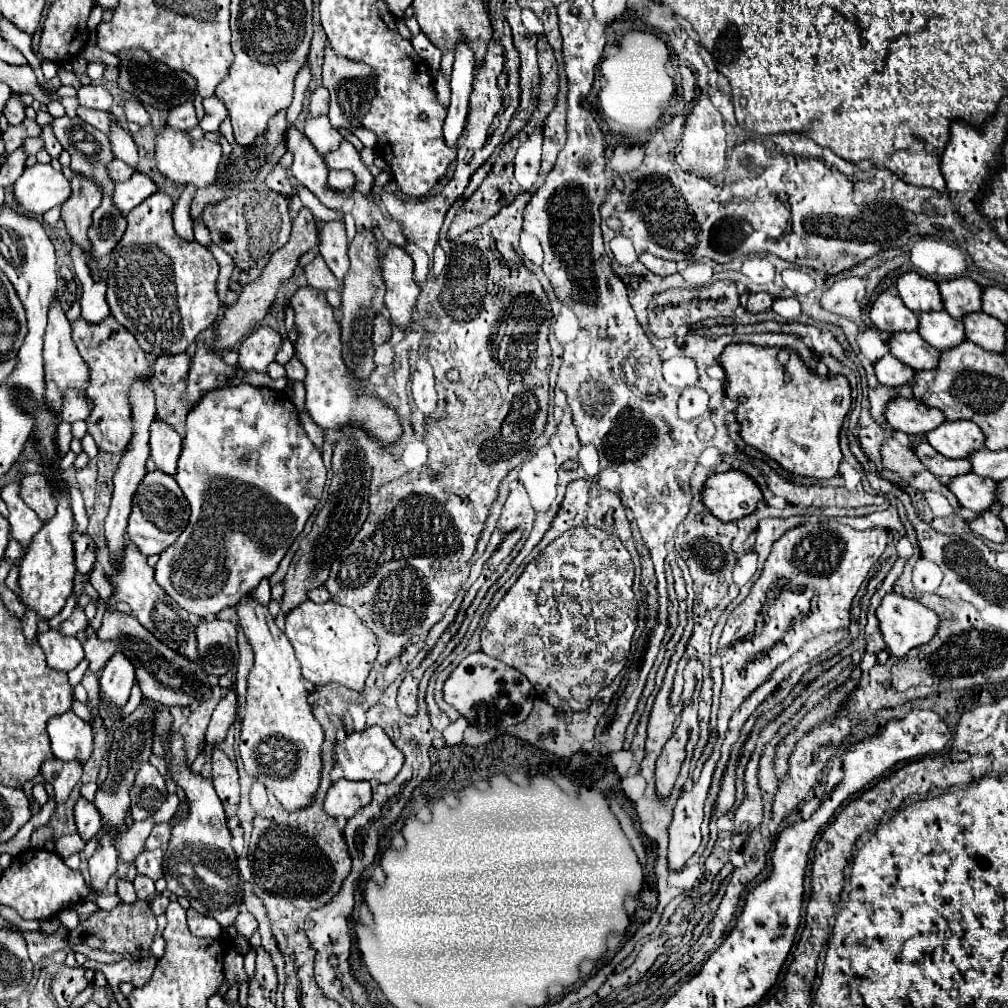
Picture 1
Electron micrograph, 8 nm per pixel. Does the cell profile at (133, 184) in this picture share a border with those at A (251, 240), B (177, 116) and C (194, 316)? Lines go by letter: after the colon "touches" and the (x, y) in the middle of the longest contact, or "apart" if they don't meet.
A: apart
B: apart
C: touches (141, 201)

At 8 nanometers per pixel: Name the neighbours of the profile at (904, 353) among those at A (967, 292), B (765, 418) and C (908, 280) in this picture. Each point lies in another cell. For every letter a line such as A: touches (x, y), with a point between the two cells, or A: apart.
A: apart
B: apart
C: apart

